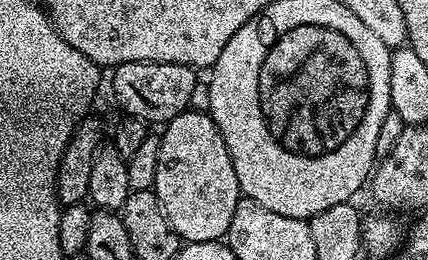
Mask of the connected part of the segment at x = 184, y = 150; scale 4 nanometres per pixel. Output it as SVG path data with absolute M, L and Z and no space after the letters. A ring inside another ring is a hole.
M189 109L163 124L154 190L166 221L170 221L170 225L180 234L184 243L220 241L227 236L230 221L234 218L234 209L242 202L242 196L238 185L238 173L234 173L234 161L211 115Z

